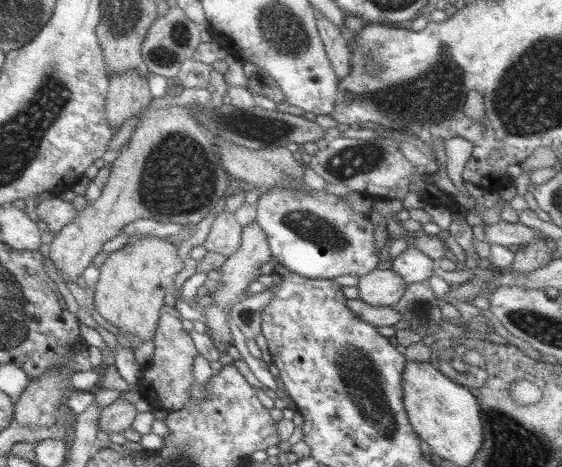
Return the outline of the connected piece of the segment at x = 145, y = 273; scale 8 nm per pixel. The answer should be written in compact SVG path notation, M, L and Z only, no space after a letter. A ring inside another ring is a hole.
M129 236L130 240L127 243L127 245L121 249L119 252L113 252L112 254L109 254L106 262L104 262L100 266L100 276L99 280L97 281L97 285L95 286L94 291L94 309L97 310L104 318L107 324L112 325L113 327L116 327L122 335L134 335L138 339L138 341L141 341L141 343L145 343L147 341L152 341L154 338L156 329L158 328L160 313L162 310L162 307L164 306L163 297L167 295L167 293L170 291L172 285L174 284L176 275L183 269L184 266L184 260L179 257L178 253L178 245L168 243L163 238L157 238L154 236Z

